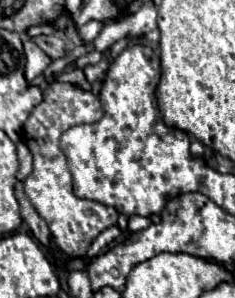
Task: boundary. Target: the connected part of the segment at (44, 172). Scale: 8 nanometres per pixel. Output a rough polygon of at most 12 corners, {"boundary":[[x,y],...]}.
{"boundary":[[50,81],[24,123],[24,191],[52,241],[84,257],[118,211],[72,191],[60,135],[96,123],[96,95]]}

